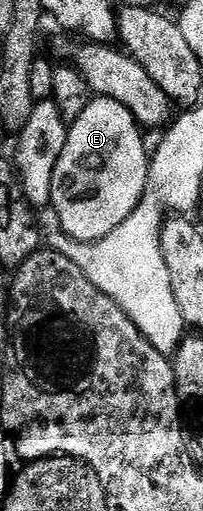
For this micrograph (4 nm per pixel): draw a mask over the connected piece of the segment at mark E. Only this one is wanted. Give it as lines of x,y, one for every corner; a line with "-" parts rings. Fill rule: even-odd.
99,96
90,99
88,106
79,114
79,118
68,125
66,145
62,150
58,164
55,166
51,182
51,211
57,215
60,231
65,232
72,240
90,244
107,238
119,222
123,222
139,206
145,197
145,187
149,181
150,153
145,153
143,135
136,118
122,104

